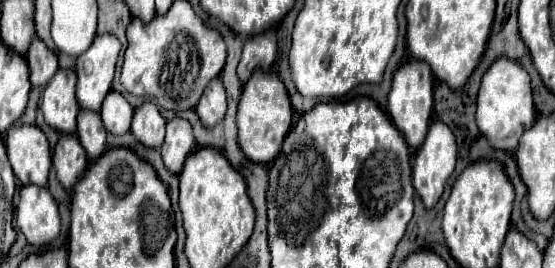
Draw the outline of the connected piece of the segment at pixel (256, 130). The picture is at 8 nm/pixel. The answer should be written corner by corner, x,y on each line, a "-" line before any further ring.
258,71
258,75
254,75
254,79
250,79
250,83
244,85
242,91
242,99
238,103
238,143
244,151
244,155
254,161
254,163
270,163
280,147
284,137
288,135
290,127
292,127
292,105
290,105
290,97
286,93
284,83
280,81
280,77
270,71

